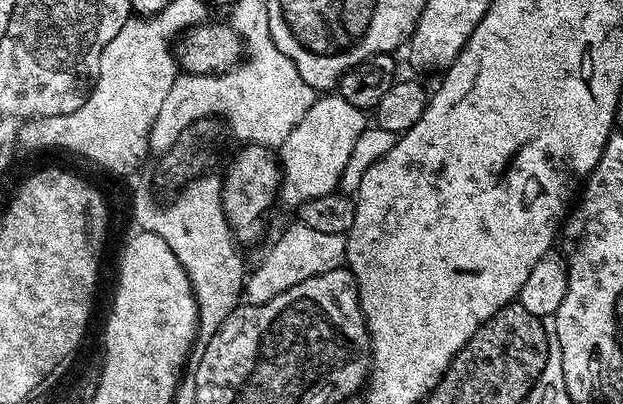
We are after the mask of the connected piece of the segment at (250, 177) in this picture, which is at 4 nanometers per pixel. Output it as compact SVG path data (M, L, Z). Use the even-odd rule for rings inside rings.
M248 143L231 162L225 176L222 177L221 201L224 202L225 217L229 220L238 243L255 241L261 234L263 218L276 202L282 172L276 155L271 154L266 145Z

